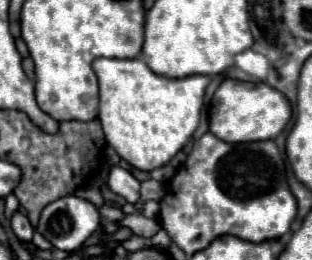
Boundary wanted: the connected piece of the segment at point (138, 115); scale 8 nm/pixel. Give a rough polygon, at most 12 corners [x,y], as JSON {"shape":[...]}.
{"shape":[[98,58],[106,142],[166,166],[198,128],[210,76]]}

